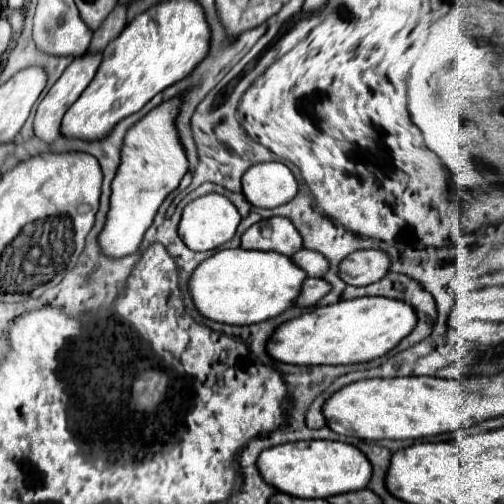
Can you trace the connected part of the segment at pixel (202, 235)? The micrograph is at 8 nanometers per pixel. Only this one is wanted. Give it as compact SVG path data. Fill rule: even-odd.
M211 193L211 195L199 197L197 201L191 201L183 209L183 215L181 215L177 233L179 233L181 241L191 251L211 251L211 249L217 249L217 247L225 245L235 235L235 229L237 229L239 221L241 221L241 215L237 213L235 205L227 197L217 195L217 193Z

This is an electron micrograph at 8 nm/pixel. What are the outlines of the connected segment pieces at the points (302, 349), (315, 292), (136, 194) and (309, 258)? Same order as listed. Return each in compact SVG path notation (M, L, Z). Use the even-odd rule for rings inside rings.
M359 297L327 307L315 307L281 323L265 349L271 359L289 365L349 365L377 359L413 331L417 315L411 305L387 297Z
M305 279L295 305L297 307L313 307L313 305L317 305L317 301L323 295L327 295L327 291L329 291L329 285L323 279Z
M171 97L151 109L145 117L141 117L125 135L121 149L121 165L113 179L111 193L111 209L107 215L105 229L99 235L101 251L109 257L125 257L139 249L141 239L153 217L163 203L163 199L179 185L183 175L187 173L187 157L179 139L179 131L175 127L175 119L179 113L183 99Z
M297 251L291 261L303 269L307 273L307 277L321 277L325 275L325 269L327 269L327 259L323 255L317 255L313 251Z

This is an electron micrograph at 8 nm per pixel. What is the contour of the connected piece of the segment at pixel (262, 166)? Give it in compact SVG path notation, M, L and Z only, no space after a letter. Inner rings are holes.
M259 163L241 177L243 197L253 207L273 209L297 193L297 181L283 163Z

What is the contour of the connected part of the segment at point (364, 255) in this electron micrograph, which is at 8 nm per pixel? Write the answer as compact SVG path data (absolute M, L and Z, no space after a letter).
M375 249L355 251L347 255L339 265L339 277L347 285L371 285L389 271L389 255Z

